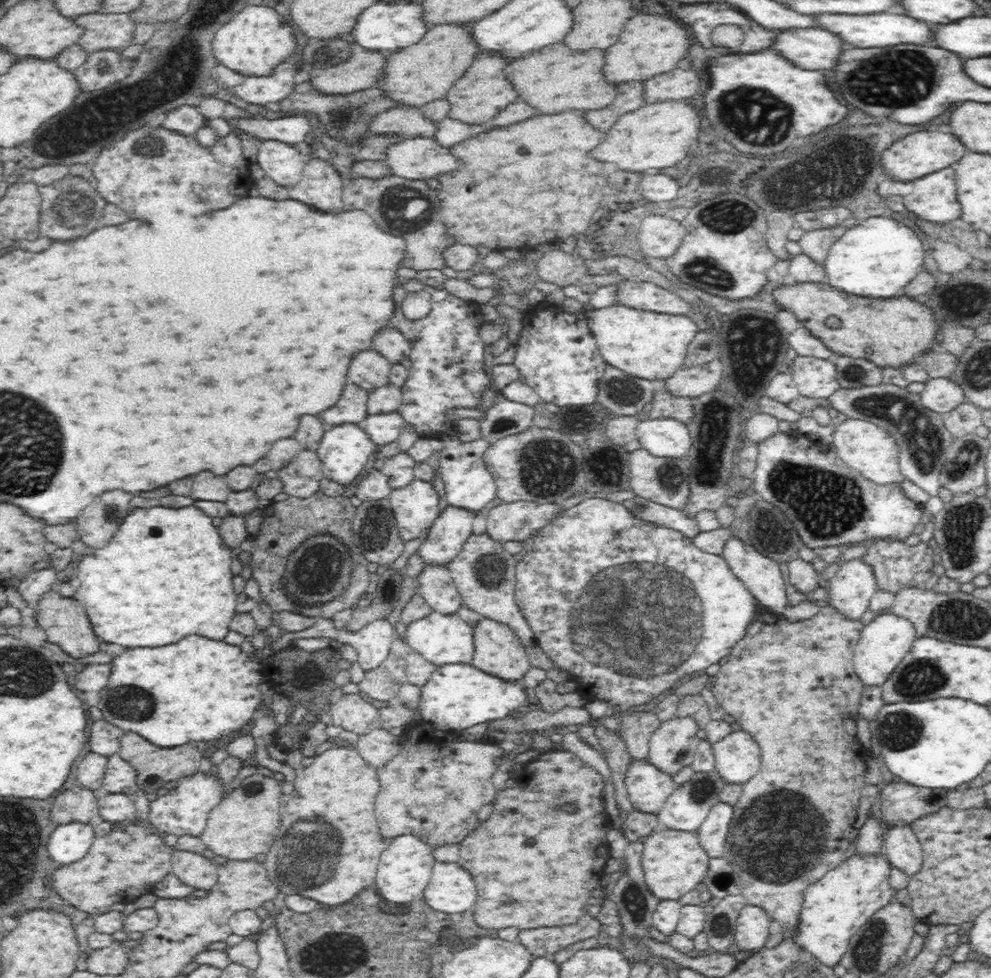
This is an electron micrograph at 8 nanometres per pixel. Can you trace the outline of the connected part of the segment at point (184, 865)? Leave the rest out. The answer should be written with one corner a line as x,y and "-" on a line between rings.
175,850
172,854
172,873
184,884
208,890
217,881
219,865
215,860
190,851

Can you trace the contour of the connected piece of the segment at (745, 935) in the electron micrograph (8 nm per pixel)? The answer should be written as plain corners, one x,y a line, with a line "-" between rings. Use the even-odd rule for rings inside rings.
746,905
737,918
734,945
731,951
761,954
768,940
771,918
757,906

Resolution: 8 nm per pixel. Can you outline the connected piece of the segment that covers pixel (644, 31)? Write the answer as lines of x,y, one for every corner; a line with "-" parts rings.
634,16
626,21
624,30
620,32
618,44
614,44
610,50
606,50
606,62
604,62
604,78
608,84
619,85
628,81
642,81
666,73
676,68
677,62
684,54
689,53
689,35
684,26
672,17

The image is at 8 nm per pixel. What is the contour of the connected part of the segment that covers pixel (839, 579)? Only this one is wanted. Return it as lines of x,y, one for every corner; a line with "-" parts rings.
858,557
838,565
838,570
834,570
828,584
827,601
850,619
860,619
878,589
874,566

